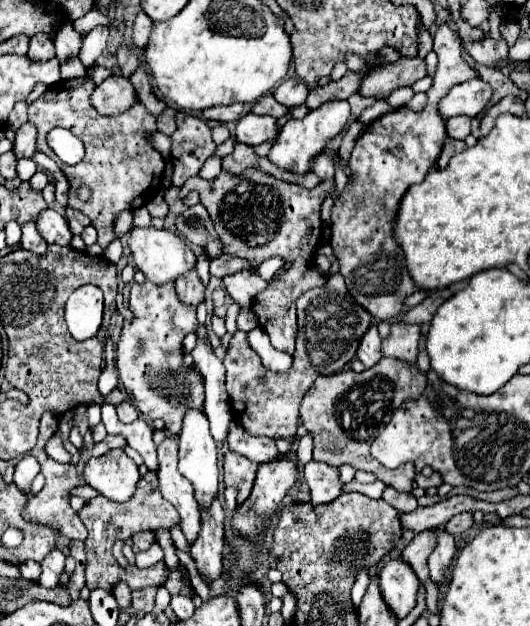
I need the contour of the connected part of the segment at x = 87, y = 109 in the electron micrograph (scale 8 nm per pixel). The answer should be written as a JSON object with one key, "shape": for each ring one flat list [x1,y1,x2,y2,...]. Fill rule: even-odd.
{"shape":[[88,76,50,86,38,100,28,106,28,122,38,130,38,150,48,154,68,178,70,206,92,220,92,226,98,230,98,244,102,250,106,250,108,244,116,240,114,222,118,214,124,210,132,212,156,196,164,172,164,158,150,140,156,134,156,118,148,114,140,102,118,116,100,116,90,104,90,94,94,88,96,84],[52,128,66,128,84,142,86,154,82,162,70,166,52,152,46,142,46,134],[80,186,88,186,92,192,86,202,78,198]]}

